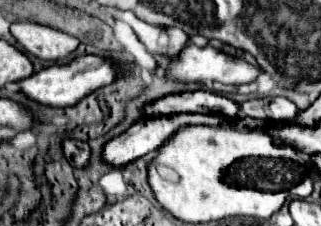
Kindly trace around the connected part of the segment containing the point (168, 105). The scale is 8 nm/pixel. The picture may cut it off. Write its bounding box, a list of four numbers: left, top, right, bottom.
[146,91,238,117]

